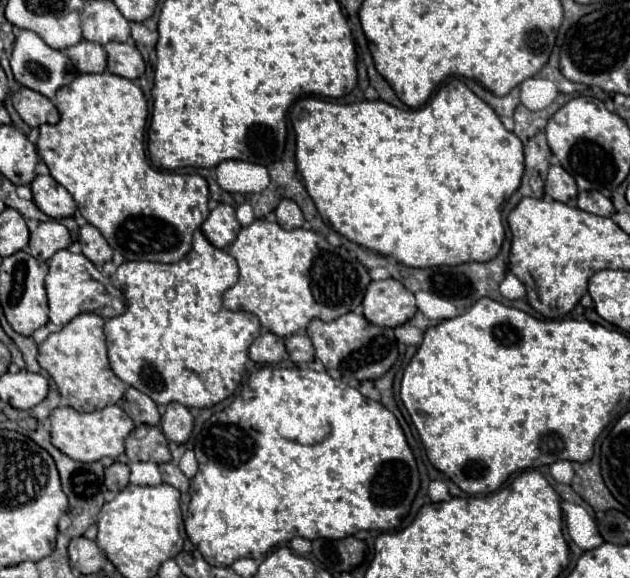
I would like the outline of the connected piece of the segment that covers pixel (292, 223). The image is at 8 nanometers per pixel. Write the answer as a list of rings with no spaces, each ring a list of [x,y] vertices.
[[[283,199],[277,209],[275,209],[275,215],[277,215],[277,223],[283,227],[283,229],[297,229],[297,227],[303,227],[305,219],[303,219],[303,213],[301,209],[297,207],[295,201],[291,199]]]

